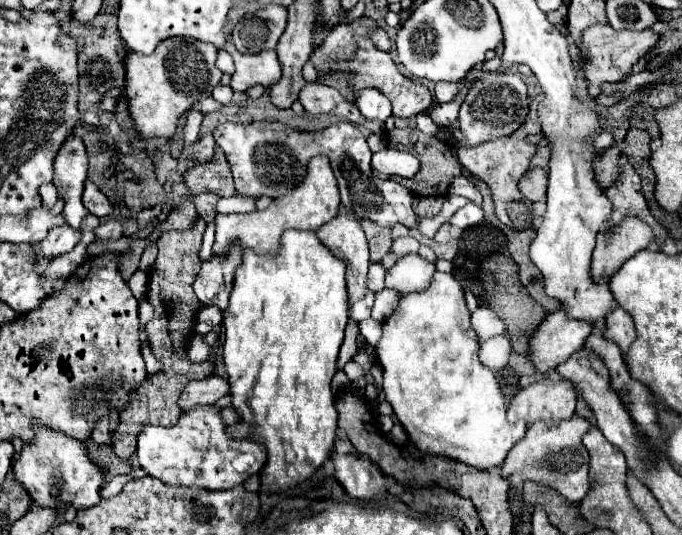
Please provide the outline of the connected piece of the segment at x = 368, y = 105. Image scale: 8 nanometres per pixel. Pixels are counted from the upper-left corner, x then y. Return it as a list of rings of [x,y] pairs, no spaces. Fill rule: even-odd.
[[[374,88],[364,90],[360,94],[360,98],[356,98],[356,106],[362,112],[362,116],[368,120],[382,120],[384,122],[392,114],[388,98],[384,98],[384,94],[380,94]]]

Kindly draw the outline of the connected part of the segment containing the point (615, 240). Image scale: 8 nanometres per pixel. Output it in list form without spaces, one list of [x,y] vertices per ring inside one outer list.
[[[628,216],[614,232],[608,230],[606,234],[598,234],[592,256],[592,276],[596,280],[604,274],[612,276],[622,262],[626,262],[638,250],[648,248],[652,242],[652,230],[640,218]]]

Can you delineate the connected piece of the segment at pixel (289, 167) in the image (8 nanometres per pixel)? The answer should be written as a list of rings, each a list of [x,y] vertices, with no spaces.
[[[224,122],[214,130],[214,140],[226,154],[226,160],[234,174],[236,192],[244,198],[280,198],[288,194],[288,190],[296,188],[304,180],[308,160],[314,156],[326,156],[330,158],[334,176],[338,180],[342,206],[354,212],[358,220],[368,218],[386,228],[392,228],[394,224],[404,224],[406,228],[412,228],[416,224],[416,214],[410,206],[414,196],[410,196],[408,188],[396,182],[392,186],[382,184],[378,188],[368,184],[368,180],[372,178],[370,148],[364,134],[354,124],[338,122],[316,132],[300,132],[282,122]]]

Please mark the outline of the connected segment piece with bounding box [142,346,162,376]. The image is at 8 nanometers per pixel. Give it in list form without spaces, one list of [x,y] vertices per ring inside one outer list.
[[[142,346],[142,356],[146,360],[146,370],[148,370],[148,376],[154,376],[158,372],[162,372],[162,364],[156,360],[156,356],[152,354],[152,350],[148,346]]]

